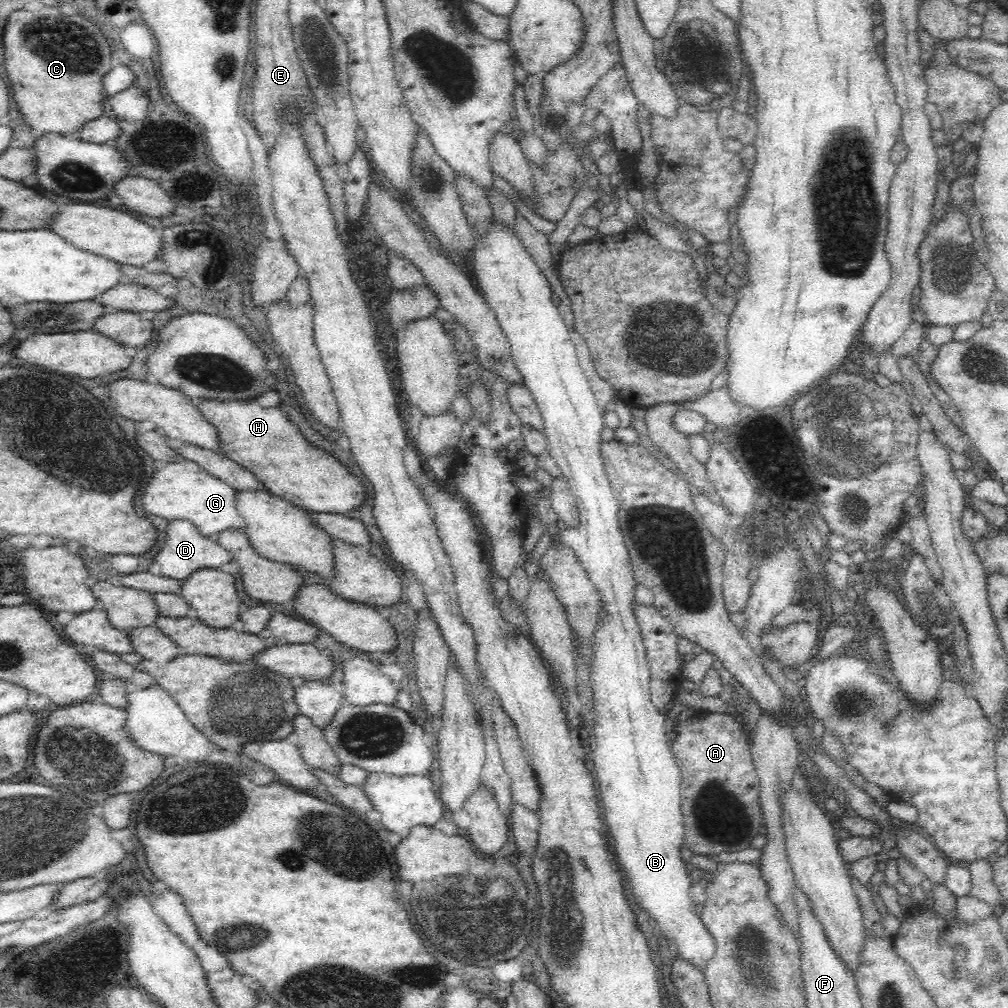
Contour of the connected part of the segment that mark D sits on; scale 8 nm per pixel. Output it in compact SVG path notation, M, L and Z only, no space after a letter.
M174 520L168 522L166 540L153 562L158 566L158 574L174 580L184 580L202 568L218 569L223 564L228 564L231 559L233 558L228 549L222 547L214 538L202 535L190 520Z

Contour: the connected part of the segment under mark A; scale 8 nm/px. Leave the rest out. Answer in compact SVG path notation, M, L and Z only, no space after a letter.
M696 711L677 728L677 734L678 737L672 742L671 752L680 767L685 846L693 851L694 855L709 857L720 852L738 852L750 847L752 839L764 833L764 826L759 797L760 781L756 766L749 759L742 728L727 714Z

